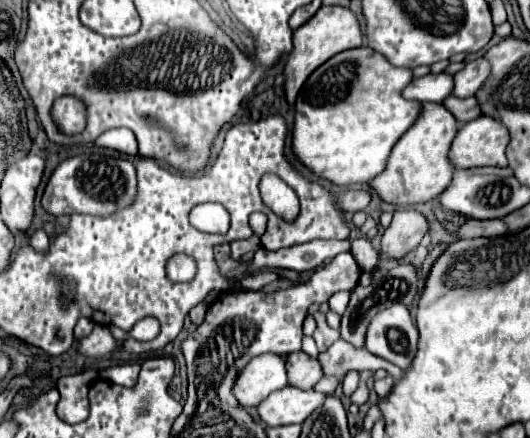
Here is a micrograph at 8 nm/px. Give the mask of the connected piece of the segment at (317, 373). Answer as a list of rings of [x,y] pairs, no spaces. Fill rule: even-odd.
[[[292,352],[286,356],[286,372],[290,376],[290,386],[302,390],[310,390],[322,378],[318,360],[304,352]]]

